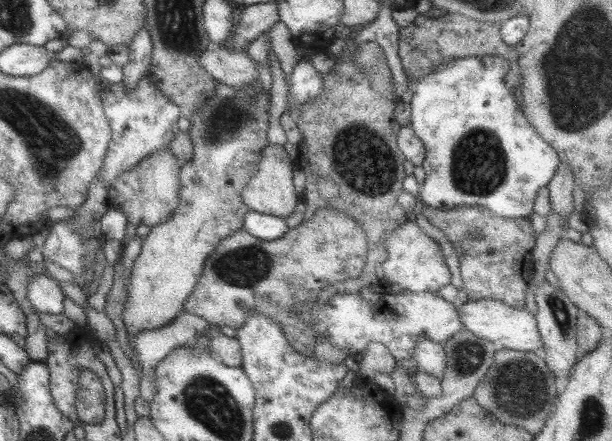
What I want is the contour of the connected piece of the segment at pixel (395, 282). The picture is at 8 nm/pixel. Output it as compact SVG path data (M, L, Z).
M406 220L397 225L385 237L386 258L381 264L384 278L394 290L421 292L425 296L435 296L436 292L445 284L450 283L450 273L445 265L439 245L433 241L415 221Z

